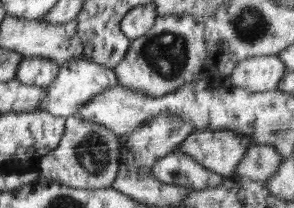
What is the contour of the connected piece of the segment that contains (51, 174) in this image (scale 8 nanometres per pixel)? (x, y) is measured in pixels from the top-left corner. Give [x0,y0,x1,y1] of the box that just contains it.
[36,117,119,189]

